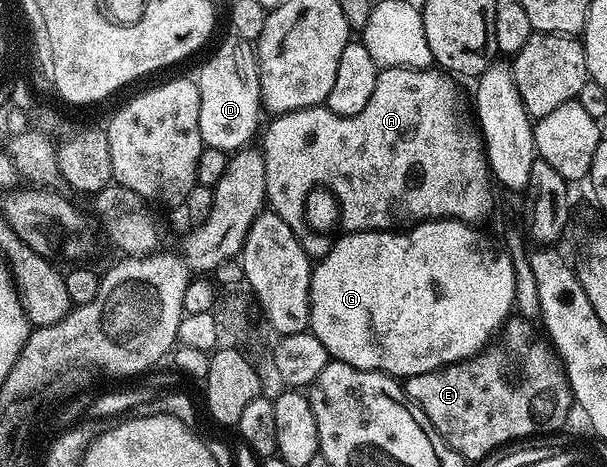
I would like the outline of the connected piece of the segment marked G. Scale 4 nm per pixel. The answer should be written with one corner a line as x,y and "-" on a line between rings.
426,220
412,225
408,230
350,232
342,235
342,240
334,239
329,252
313,264
313,277
309,287
309,328
315,334
315,338
323,342
332,359
341,360
347,366
355,366
360,372
384,372
385,375
394,378
427,374
437,368
459,364
478,355
502,331
503,325
510,319
514,311
515,294
515,270
512,268
512,258
500,243
497,245
491,237
484,236
481,230
480,227
464,224
461,220

